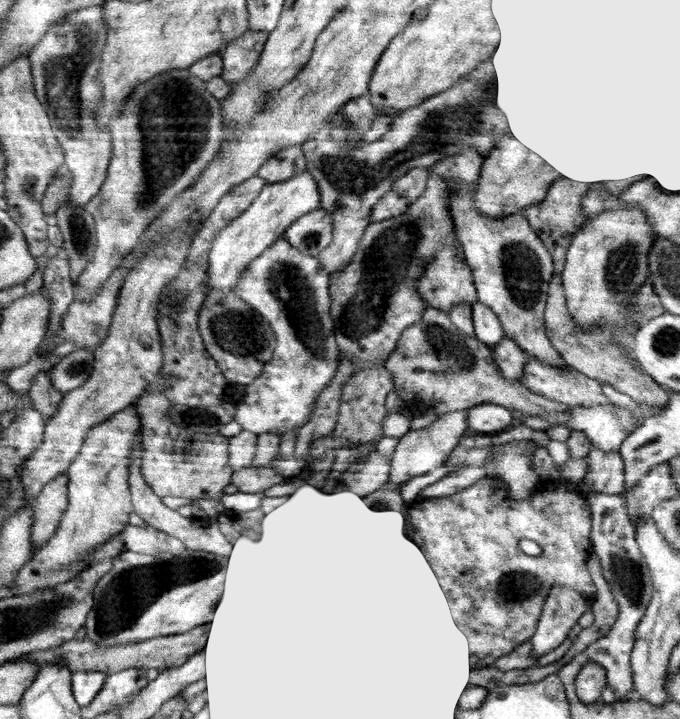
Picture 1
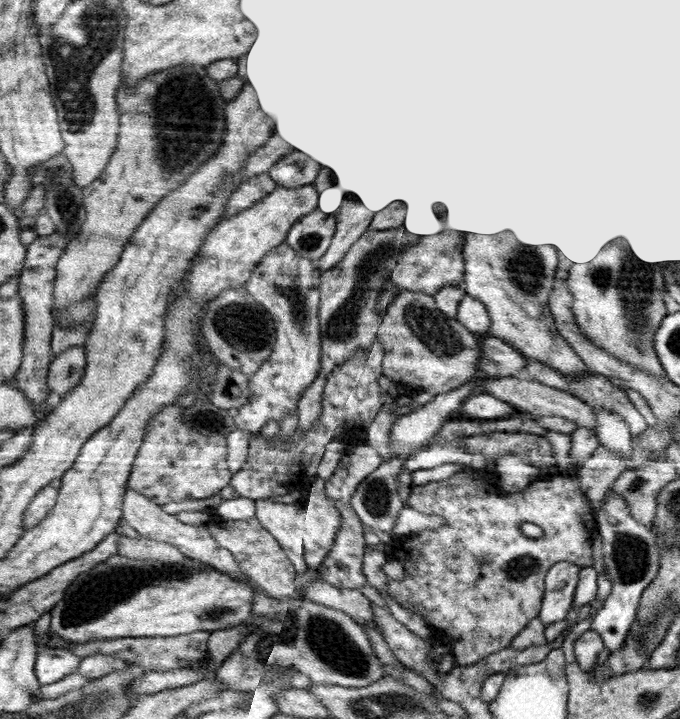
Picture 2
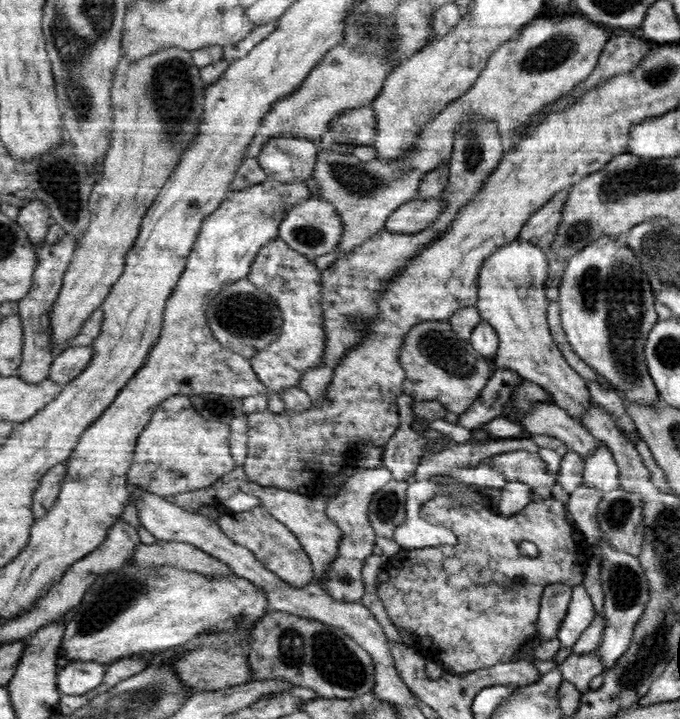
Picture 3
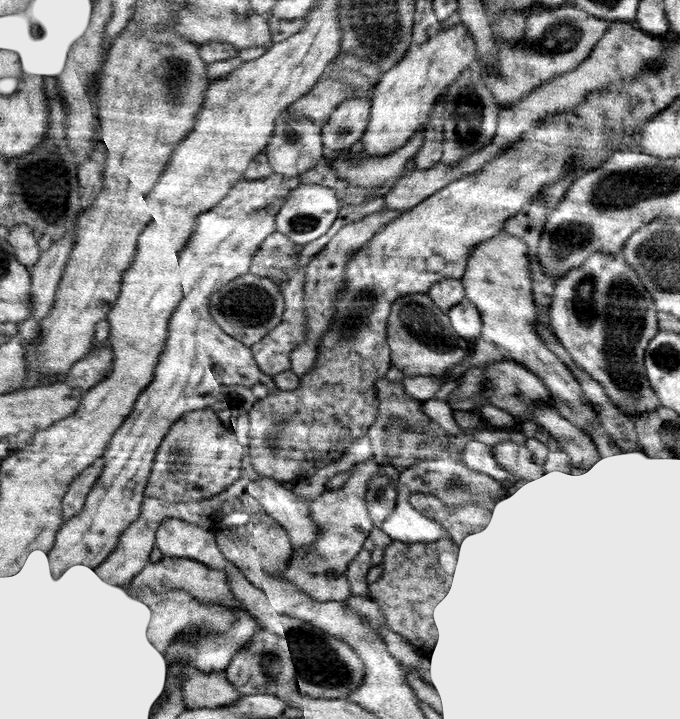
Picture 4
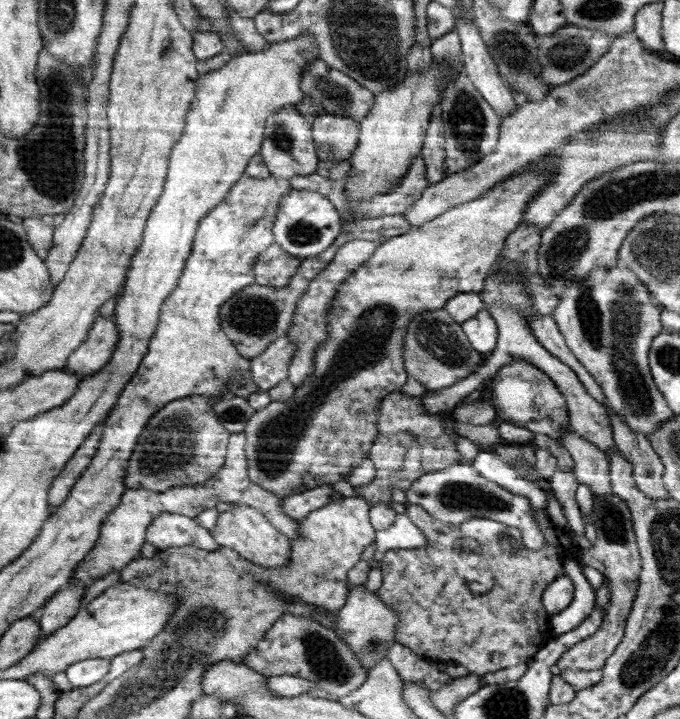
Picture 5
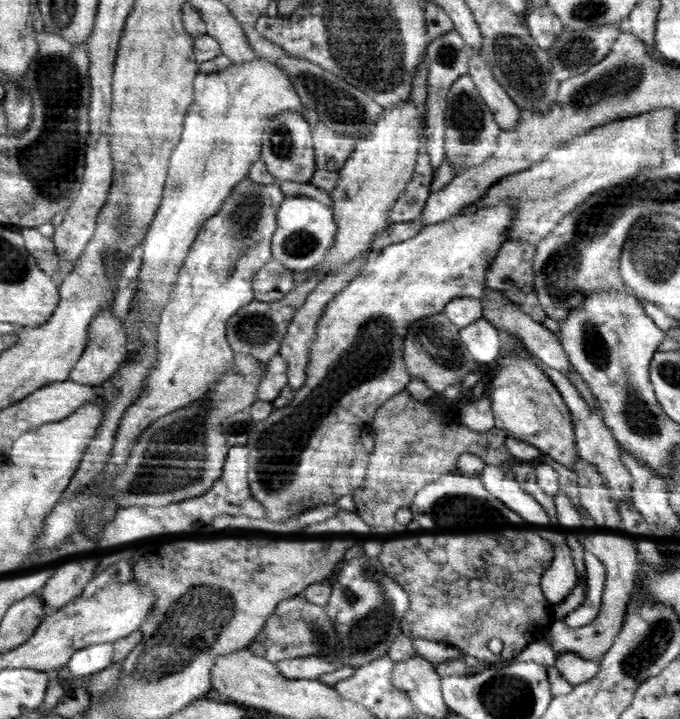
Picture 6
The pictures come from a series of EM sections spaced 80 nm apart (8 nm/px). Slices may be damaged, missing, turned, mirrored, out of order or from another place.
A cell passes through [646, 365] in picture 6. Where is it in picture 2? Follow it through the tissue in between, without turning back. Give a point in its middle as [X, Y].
[619, 286]

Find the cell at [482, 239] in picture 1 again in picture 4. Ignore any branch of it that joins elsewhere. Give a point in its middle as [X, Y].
[498, 287]

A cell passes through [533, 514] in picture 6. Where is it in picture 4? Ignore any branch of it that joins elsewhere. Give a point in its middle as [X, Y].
[478, 457]

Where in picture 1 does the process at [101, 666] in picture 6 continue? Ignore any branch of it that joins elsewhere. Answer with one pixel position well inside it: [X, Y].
[86, 687]

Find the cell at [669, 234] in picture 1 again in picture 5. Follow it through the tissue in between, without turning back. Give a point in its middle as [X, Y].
[589, 234]

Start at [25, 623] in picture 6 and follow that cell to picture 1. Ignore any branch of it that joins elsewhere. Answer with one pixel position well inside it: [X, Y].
[5, 685]

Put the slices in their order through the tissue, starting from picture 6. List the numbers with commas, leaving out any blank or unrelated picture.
6, 5, 4, 3, 2, 1

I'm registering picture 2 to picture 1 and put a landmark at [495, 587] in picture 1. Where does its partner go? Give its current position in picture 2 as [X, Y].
[500, 571]

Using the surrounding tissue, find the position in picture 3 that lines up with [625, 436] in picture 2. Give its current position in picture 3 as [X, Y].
[612, 453]

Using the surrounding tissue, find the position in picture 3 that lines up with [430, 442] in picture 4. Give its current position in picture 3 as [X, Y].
[441, 459]

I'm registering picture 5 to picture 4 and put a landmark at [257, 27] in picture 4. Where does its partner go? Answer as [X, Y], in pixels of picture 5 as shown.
[244, 26]

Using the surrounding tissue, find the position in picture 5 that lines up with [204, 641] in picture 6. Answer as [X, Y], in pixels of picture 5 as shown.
[205, 658]

